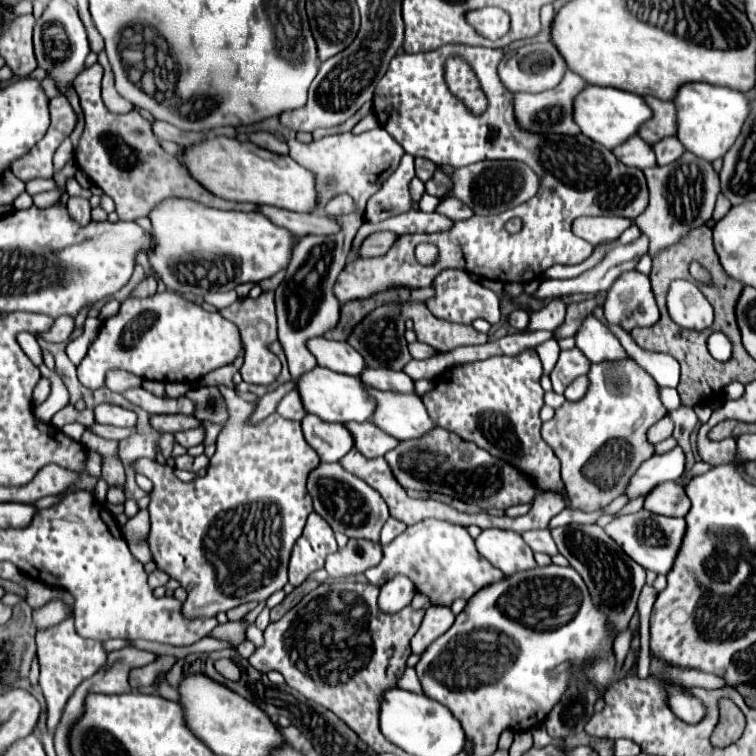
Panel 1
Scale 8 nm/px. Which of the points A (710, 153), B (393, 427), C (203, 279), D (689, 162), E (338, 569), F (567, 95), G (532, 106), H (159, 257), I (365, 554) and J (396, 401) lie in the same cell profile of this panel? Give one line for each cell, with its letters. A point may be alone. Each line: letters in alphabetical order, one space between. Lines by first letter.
A
B J
C H
D
E I
F G

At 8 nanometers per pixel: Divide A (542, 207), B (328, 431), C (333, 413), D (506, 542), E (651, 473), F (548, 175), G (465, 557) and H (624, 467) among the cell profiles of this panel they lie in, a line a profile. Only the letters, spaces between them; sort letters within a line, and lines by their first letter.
A F
B
C
D
E
G
H

